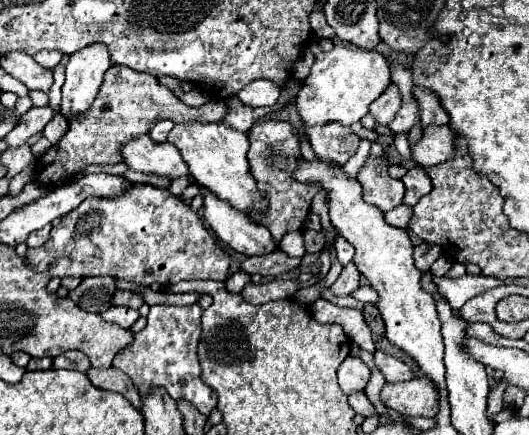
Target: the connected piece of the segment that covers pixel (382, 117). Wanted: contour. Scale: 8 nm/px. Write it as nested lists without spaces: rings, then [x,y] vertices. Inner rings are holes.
[[[390,83],[388,89],[376,101],[372,101],[370,113],[376,117],[376,121],[380,125],[388,125],[392,121],[392,117],[398,113],[400,103],[402,103],[400,89],[394,83]]]

